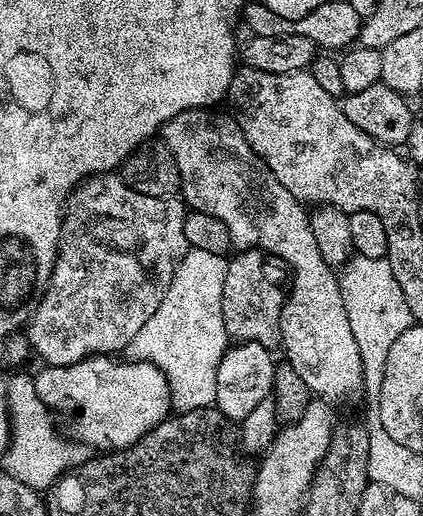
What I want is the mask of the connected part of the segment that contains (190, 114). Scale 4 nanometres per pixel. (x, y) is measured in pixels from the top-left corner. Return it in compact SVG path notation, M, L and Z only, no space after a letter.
M192 108L183 114L175 114L163 129L163 142L175 154L179 166L181 186L179 196L192 211L212 214L231 230L231 242L237 250L260 250L270 257L278 256L287 267L293 268L293 289L287 292L287 306L281 310L281 348L284 359L295 366L299 378L307 382L314 397L330 402L349 400L363 392L363 358L359 358L359 346L355 334L351 334L351 321L347 319L347 306L343 306L343 294L338 273L330 267L319 252L318 243L309 225L310 213L306 205L297 200L271 174L254 148L249 145L243 130L232 115L224 116L221 110Z

